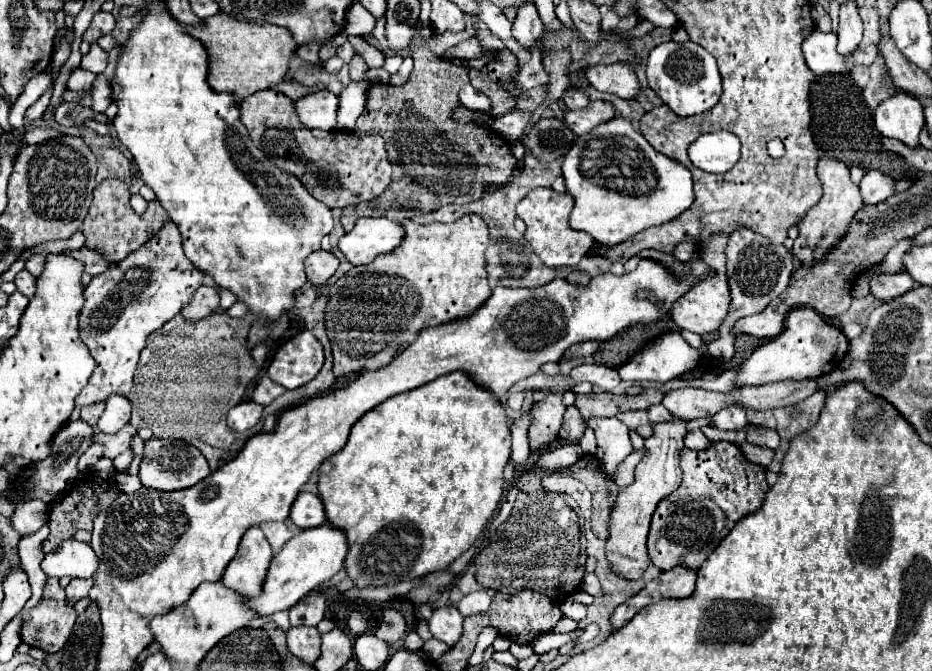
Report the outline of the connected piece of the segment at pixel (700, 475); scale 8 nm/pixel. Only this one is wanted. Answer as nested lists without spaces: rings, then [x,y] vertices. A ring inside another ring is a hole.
[[[726,441],[710,443],[702,451],[684,447],[680,451],[680,469],[682,483],[658,503],[648,535],[650,561],[660,571],[678,565],[698,569],[742,517],[760,509],[770,489],[766,469],[750,463],[734,443]]]

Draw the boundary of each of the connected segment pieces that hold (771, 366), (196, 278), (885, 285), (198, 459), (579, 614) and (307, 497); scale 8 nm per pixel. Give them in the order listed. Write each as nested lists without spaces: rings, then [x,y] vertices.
[[[794,307],[788,311],[786,315],[786,323],[784,323],[784,331],[776,337],[776,339],[770,339],[768,343],[760,345],[740,367],[738,367],[738,375],[736,379],[732,381],[734,387],[746,387],[746,385],[752,385],[752,387],[758,387],[758,385],[768,385],[768,383],[776,383],[776,381],[802,381],[802,379],[818,379],[830,371],[834,371],[840,361],[844,359],[848,351],[848,339],[846,335],[828,325],[812,307]]]
[[[168,221],[140,249],[132,251],[124,261],[108,269],[108,273],[96,275],[90,281],[84,289],[84,305],[80,311],[80,339],[94,357],[96,367],[88,385],[76,397],[76,405],[106,401],[112,393],[130,393],[140,351],[148,335],[182,311],[192,291],[202,285],[202,277],[204,273],[184,257],[180,231]]]
[[[906,271],[894,275],[878,275],[870,281],[870,293],[882,301],[892,301],[894,297],[908,293],[912,287],[914,287],[914,279],[908,277]]]
[[[150,439],[144,447],[144,459],[138,475],[146,487],[158,491],[178,491],[206,479],[210,475],[210,467],[204,455],[190,443],[172,441],[172,439]]]
[[[566,597],[566,599],[560,603],[560,609],[562,609],[564,617],[576,619],[576,621],[582,621],[582,619],[586,617],[586,605],[574,601],[572,597]]]
[[[300,493],[292,503],[290,521],[300,529],[320,527],[326,521],[322,499],[314,493]]]

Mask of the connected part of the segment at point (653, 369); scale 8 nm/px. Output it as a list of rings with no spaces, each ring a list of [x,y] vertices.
[[[674,331],[674,333],[664,333],[658,339],[654,339],[646,349],[638,351],[630,361],[626,361],[624,365],[618,367],[618,373],[624,381],[670,381],[674,377],[680,377],[686,371],[692,371],[700,361],[700,353],[696,349],[692,349],[684,337]]]

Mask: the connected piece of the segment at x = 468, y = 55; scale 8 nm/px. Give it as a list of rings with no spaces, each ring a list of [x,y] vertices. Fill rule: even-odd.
[[[470,37],[444,53],[444,57],[460,57],[460,59],[476,59],[480,55],[482,55],[482,49],[480,49],[480,43],[476,41],[476,37]]]

